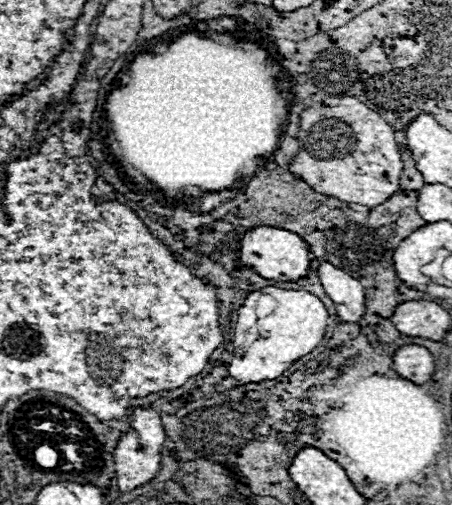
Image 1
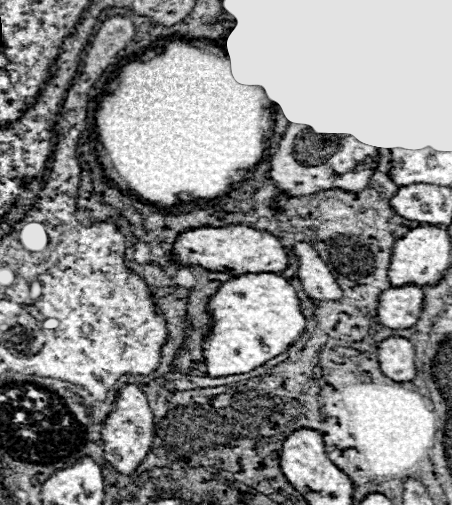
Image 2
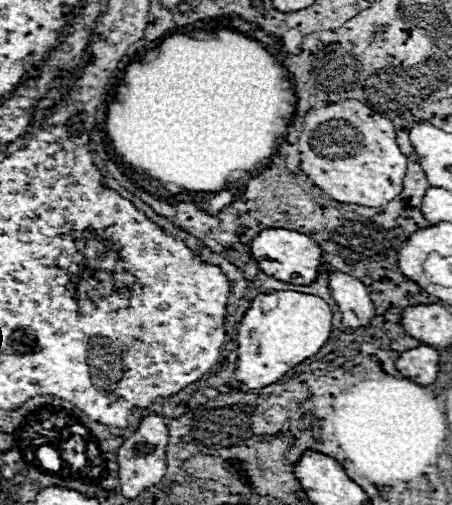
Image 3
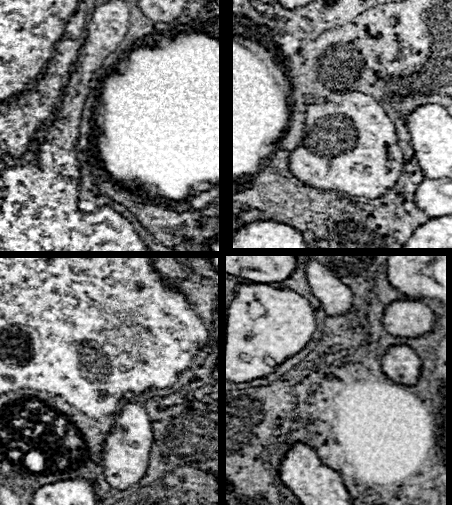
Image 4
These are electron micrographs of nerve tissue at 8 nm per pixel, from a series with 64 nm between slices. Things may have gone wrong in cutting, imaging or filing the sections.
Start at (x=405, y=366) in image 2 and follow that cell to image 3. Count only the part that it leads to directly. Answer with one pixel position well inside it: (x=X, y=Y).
(x=421, y=366)

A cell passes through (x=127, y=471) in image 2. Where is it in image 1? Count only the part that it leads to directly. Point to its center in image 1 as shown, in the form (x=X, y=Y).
(x=138, y=457)

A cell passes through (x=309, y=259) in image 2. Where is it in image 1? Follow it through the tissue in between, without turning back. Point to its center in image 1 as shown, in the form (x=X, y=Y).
(x=348, y=294)

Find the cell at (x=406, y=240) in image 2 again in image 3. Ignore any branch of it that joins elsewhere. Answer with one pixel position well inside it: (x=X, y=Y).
(x=445, y=240)

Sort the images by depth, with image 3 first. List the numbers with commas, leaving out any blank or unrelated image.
3, 1, 4, 2

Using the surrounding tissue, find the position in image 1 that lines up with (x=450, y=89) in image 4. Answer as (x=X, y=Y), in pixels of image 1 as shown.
(x=443, y=94)

